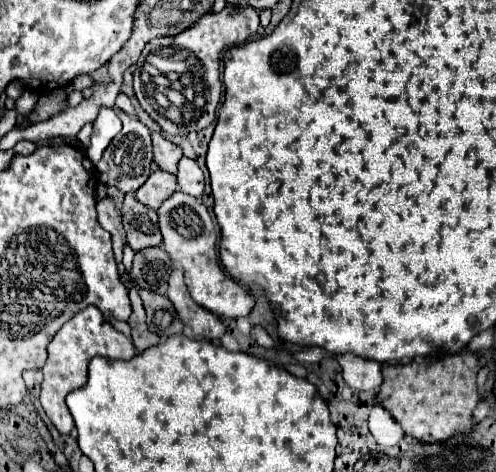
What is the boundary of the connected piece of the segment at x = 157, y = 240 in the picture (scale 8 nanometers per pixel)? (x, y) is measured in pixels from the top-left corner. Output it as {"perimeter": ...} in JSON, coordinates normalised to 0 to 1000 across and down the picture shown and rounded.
{"perimeter":[[[254,411],[250,419],[246,470],[250,470],[258,521],[270,534],[327,517],[327,500],[319,487],[319,453],[298,436],[282,432],[270,419],[270,411]]]}

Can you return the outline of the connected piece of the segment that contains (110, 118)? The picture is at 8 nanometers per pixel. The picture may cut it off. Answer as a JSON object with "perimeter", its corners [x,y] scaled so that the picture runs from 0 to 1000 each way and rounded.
{"perimeter":[[[206,229],[198,250],[190,254],[190,280],[185,280],[185,301],[181,301],[181,314],[173,322],[173,331],[181,335],[181,343],[194,352],[198,339],[206,335],[214,309],[226,301],[226,292],[242,280],[246,263],[242,263],[242,250],[230,233],[222,229]]]}

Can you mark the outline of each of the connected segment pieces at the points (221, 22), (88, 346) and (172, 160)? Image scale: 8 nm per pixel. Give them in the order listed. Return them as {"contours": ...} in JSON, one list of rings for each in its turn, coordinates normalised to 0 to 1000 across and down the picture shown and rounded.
{"contours":[[[[456,8],[456,17],[448,25],[419,25],[415,34],[407,34],[407,42],[399,42],[387,59],[375,59],[375,68],[359,72],[359,76],[343,76],[343,81],[323,81],[323,85],[310,85],[306,93],[294,97],[294,119],[315,110],[323,97],[363,97],[363,102],[375,102],[383,106],[407,136],[411,153],[407,153],[407,174],[415,178],[415,191],[407,203],[399,203],[399,242],[387,242],[383,250],[375,250],[375,263],[351,263],[347,254],[339,250],[319,250],[319,267],[327,267],[335,280],[347,280],[347,271],[363,275],[363,284],[379,284],[387,275],[407,275],[415,271],[427,254],[431,254],[431,233],[440,225],[440,212],[444,212],[444,199],[448,199],[448,174],[444,174],[444,157],[440,157],[440,123],[444,123],[444,110],[452,102],[464,102],[464,97],[476,97],[476,93],[492,93],[508,72],[516,72],[524,55],[524,42],[520,42],[520,25],[508,17],[508,13],[480,13],[472,17],[468,8]]],[[[190,648],[169,653],[165,661],[149,665],[121,699],[109,708],[109,716],[97,729],[97,763],[85,780],[89,805],[81,826],[81,856],[105,898],[117,907],[121,919],[141,919],[149,907],[149,886],[133,860],[133,839],[145,826],[157,826],[169,818],[177,797],[177,767],[190,754],[210,754],[222,763],[262,763],[274,750],[270,729],[262,716],[254,716],[246,703],[230,699],[206,669],[206,661]]],[[[306,284],[306,309],[310,309],[310,343],[339,360],[343,369],[355,369],[359,339],[367,335],[367,314],[359,305],[347,305],[327,284]]]]}

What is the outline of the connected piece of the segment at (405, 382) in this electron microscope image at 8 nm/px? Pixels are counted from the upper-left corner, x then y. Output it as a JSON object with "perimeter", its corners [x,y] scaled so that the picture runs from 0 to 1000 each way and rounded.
{"perimeter":[[[956,746],[899,750],[835,763],[827,771],[798,771],[770,780],[770,818],[758,835],[762,856],[790,877],[790,886],[810,903],[810,911],[855,936],[879,941],[895,936],[915,919],[948,915],[952,903],[952,869],[968,852],[960,792],[968,784],[964,758]]]}

